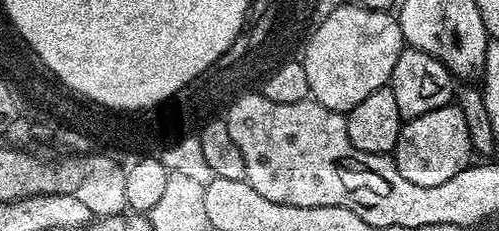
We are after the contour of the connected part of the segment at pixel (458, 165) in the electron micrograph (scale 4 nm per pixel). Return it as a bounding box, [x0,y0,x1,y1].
[393,108,473,186]

